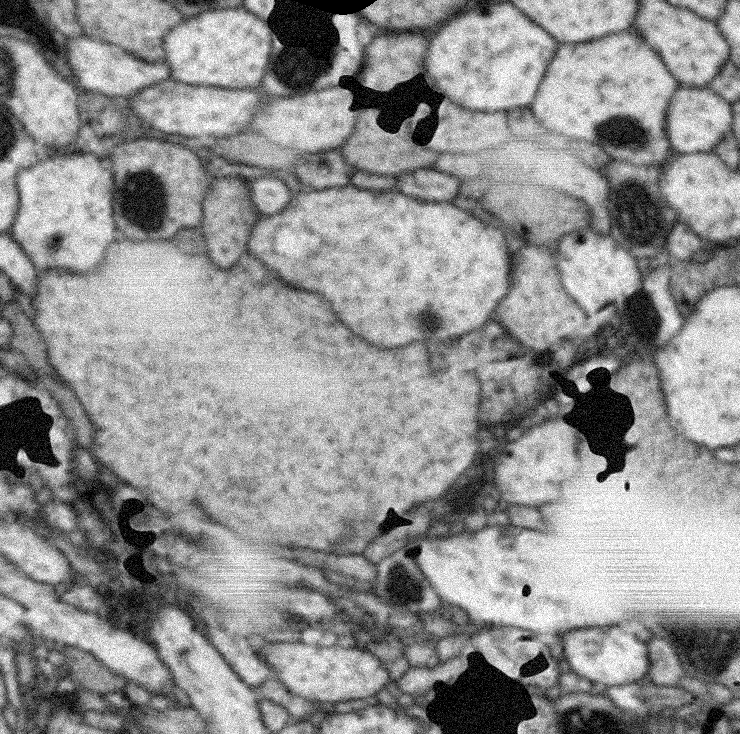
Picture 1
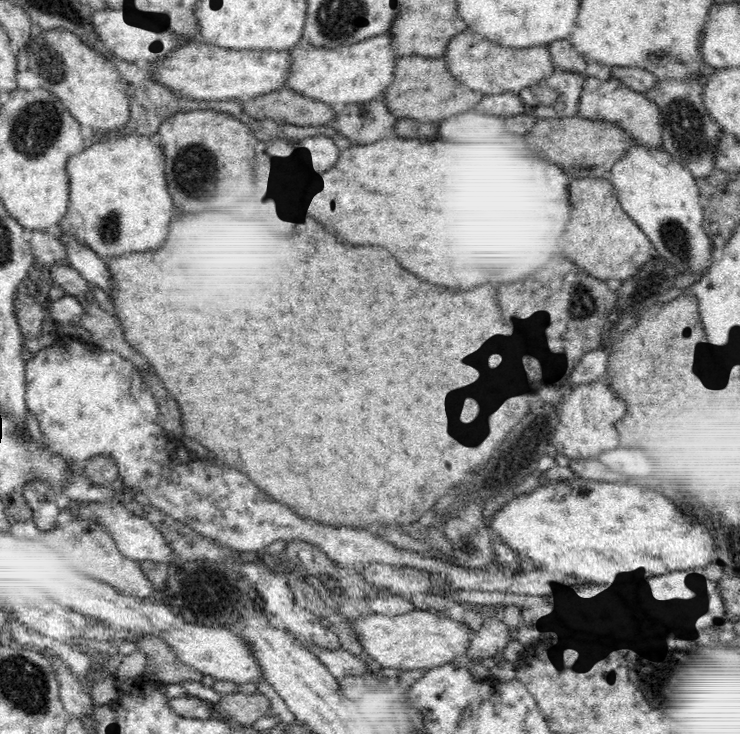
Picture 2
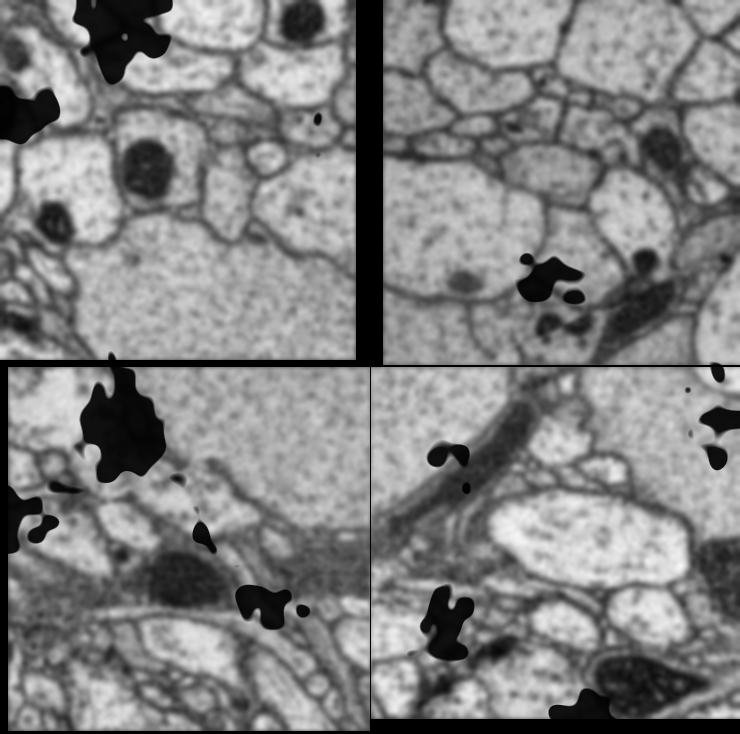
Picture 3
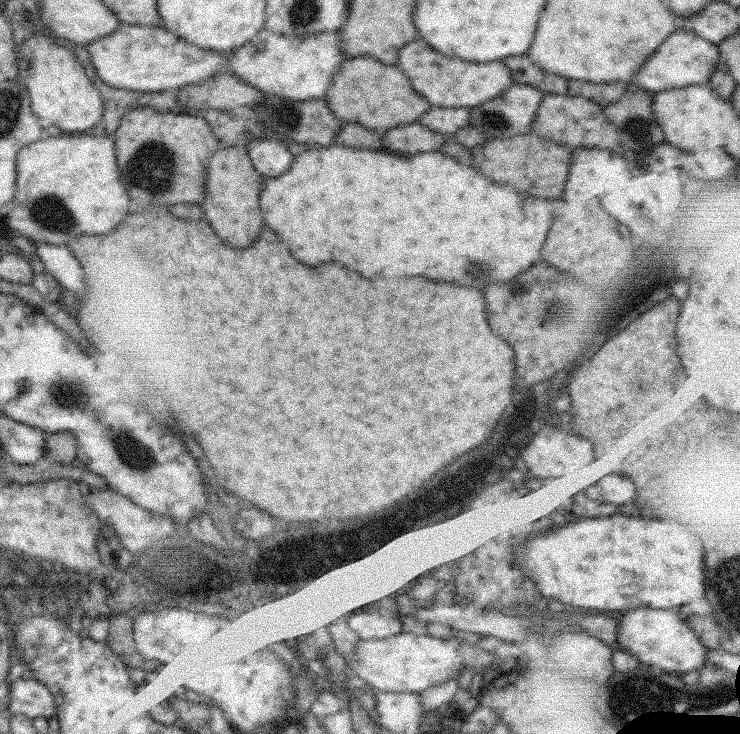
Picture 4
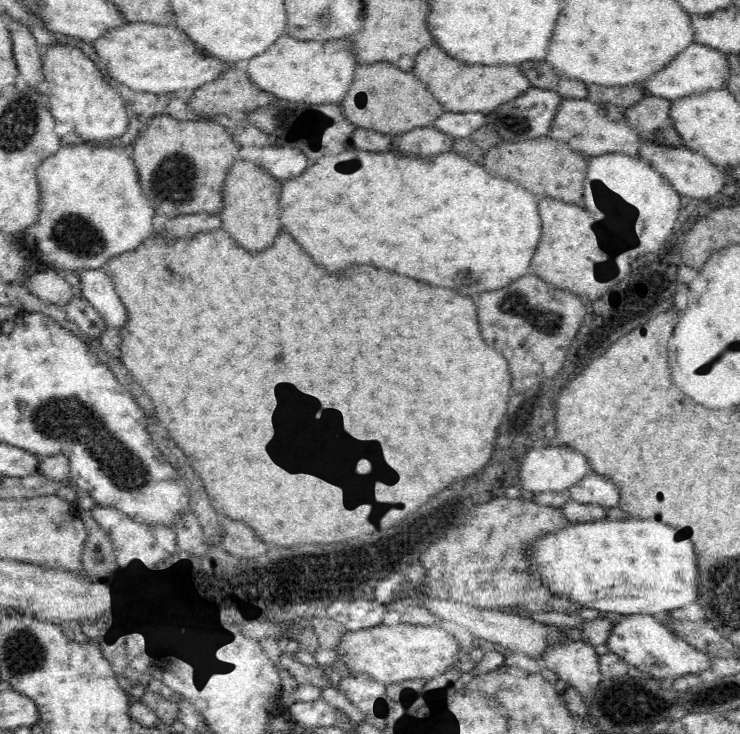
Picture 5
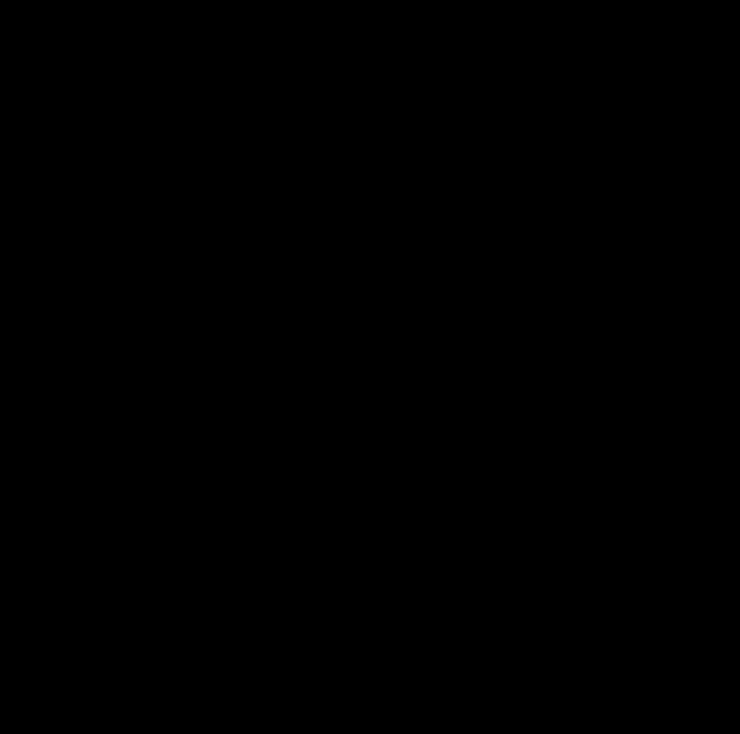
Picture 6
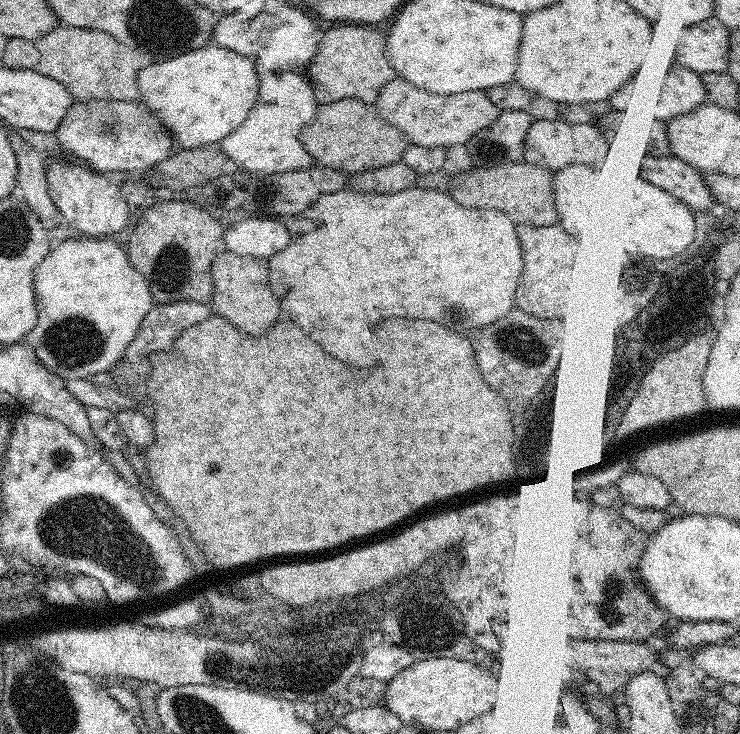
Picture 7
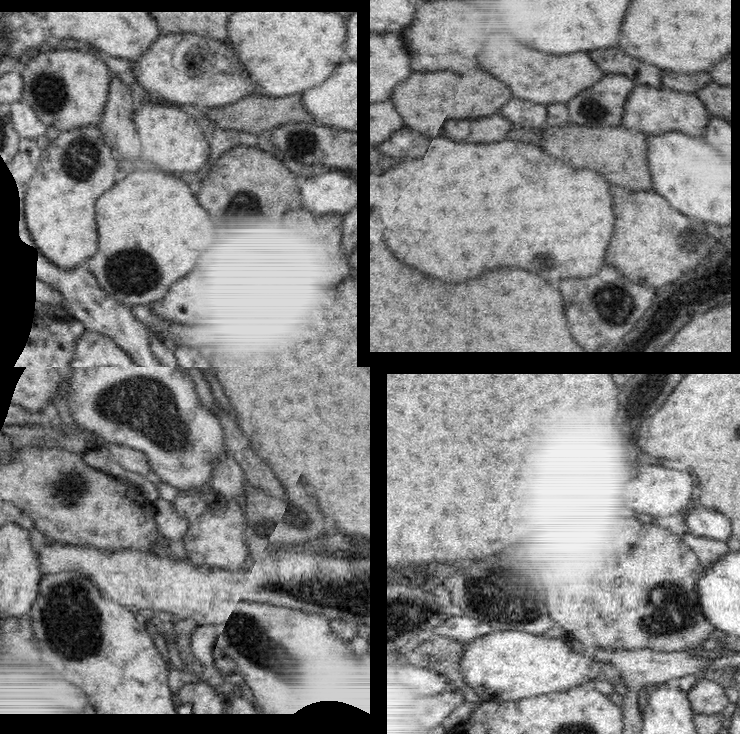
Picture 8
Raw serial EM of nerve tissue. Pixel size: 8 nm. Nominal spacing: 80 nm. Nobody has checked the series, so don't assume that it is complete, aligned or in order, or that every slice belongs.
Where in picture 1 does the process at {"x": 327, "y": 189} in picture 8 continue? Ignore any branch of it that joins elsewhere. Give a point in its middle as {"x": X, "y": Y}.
{"x": 268, "y": 195}

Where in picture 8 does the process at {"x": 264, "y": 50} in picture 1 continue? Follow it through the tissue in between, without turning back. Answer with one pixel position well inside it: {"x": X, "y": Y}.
{"x": 285, "y": 48}

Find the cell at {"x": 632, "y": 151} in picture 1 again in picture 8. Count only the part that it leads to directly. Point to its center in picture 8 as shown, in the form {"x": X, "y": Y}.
{"x": 686, "y": 21}

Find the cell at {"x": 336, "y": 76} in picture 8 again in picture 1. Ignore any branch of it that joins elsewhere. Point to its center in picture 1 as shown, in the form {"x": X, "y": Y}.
{"x": 313, "y": 123}

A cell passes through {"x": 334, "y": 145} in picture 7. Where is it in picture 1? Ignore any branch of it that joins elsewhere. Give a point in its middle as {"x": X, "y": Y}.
{"x": 381, "y": 143}

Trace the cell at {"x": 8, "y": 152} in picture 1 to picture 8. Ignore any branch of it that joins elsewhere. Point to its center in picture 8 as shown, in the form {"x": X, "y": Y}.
{"x": 76, "y": 169}

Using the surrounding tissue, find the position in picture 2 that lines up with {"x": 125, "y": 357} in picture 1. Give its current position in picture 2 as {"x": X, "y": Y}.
{"x": 193, "y": 327}

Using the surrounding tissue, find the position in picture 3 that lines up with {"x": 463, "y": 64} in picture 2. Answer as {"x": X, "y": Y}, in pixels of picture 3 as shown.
{"x": 449, "y": 83}

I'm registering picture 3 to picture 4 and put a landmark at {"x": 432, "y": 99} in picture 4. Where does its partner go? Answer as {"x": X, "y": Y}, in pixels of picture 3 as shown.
{"x": 452, "y": 107}

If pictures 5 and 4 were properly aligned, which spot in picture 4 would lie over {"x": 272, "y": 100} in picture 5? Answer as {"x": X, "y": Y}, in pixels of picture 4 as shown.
{"x": 249, "y": 92}

